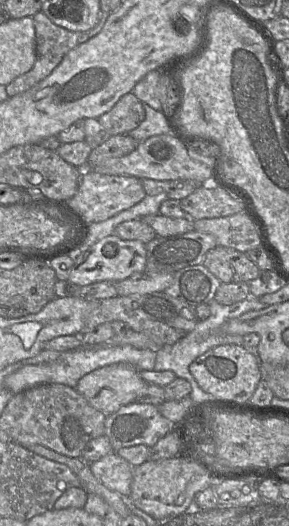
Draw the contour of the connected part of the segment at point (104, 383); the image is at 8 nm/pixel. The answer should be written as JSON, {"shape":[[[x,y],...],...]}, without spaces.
{"shape":[[[115,363],[84,375],[75,389],[92,407],[109,416],[135,402],[146,384],[136,367]]]}

